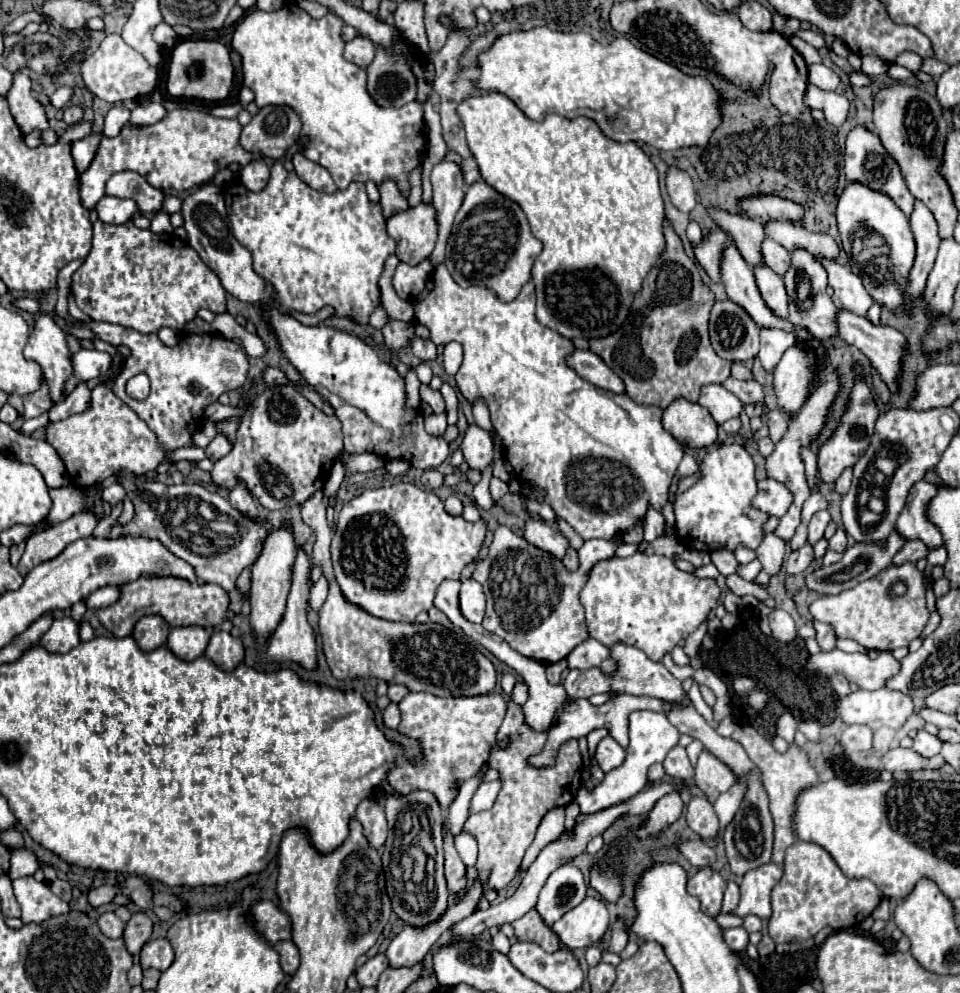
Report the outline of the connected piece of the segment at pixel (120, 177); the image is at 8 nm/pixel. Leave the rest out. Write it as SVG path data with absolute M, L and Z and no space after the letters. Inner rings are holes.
M116 173L108 179L105 194L134 199L142 213L158 213L164 203L164 191L148 185L138 173Z

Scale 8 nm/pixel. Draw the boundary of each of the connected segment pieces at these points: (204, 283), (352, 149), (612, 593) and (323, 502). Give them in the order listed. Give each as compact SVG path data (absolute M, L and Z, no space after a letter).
M102 221L94 223L92 249L72 275L72 293L76 297L76 305L94 321L116 323L140 333L156 333L160 327L180 331L188 321L196 317L200 309L210 309L214 313L226 311L226 291L220 279L216 273L212 273L212 269L208 269L208 265L204 265L204 261L188 243L172 233L158 235L148 229L138 229L132 221L118 227Z
M288 1L282 9L272 11L272 13L266 13L266 11L260 11L260 9L248 11L248 13L238 21L238 25L236 25L236 29L234 29L234 35L232 35L232 47L234 47L234 49L240 53L240 57L242 57L242 81L244 81L244 85L246 85L248 89L254 91L254 95L256 95L254 101L256 101L258 107L266 107L266 105L288 105L288 107L292 107L292 109L298 113L298 117L300 117L300 121L302 121L302 133L300 133L298 141L304 143L304 147L302 147L300 153L306 155L310 161L314 161L314 163L326 167L326 169L332 173L332 179L334 179L334 183L336 183L338 189L346 189L352 181L362 181L362 183L374 181L376 185L380 185L380 183L392 179L392 181L398 185L400 193L402 193L404 197L408 197L408 195L410 195L410 181L408 181L408 177L410 177L410 173L412 173L414 169L418 169L418 167L422 165L424 149L426 149L426 125L424 125L424 117L422 117L422 105L416 103L416 101L412 101L412 103L408 103L408 105L404 105L404 107L380 107L380 105L376 105L376 101L370 97L370 93L368 93L368 89L366 89L366 71L360 69L358 65L348 63L348 61L342 57L342 51L344 51L344 41L342 41L342 37L340 37L342 25L344 25L344 21L342 21L338 15L334 15L332 11L326 13L322 19L312 19L312 17L310 17L306 11L302 11L294 1Z
M636 553L624 559L606 559L594 565L590 577L580 593L580 603L586 609L586 627L591 638L611 647L616 642L632 645L648 653L652 661L662 661L682 639L694 633L720 603L720 587L714 579L698 579L690 573L680 571L670 557L664 555L644 555Z
M316 491L302 503L302 521L316 533L312 549L312 565L320 567L330 583L330 593L320 609L322 649L332 675L340 681L348 679L382 679L388 685L404 685L412 693L432 693L436 697L474 697L494 693L496 669L474 645L460 641L452 631L436 623L394 623L378 619L358 605L344 599L330 559L332 531L326 521L328 497Z

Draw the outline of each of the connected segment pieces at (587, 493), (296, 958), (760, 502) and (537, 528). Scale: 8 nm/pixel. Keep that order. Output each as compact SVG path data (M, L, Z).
M440 265L440 269L434 271L430 295L414 303L414 321L430 329L434 343L456 341L464 347L464 365L456 373L456 385L468 401L474 401L478 395L486 399L492 425L502 439L506 461L512 465L514 477L542 489L544 501L558 517L566 519L584 541L594 537L612 539L616 533L622 535L634 525L640 525L648 505L658 511L666 505L668 487L684 457L684 449L662 429L662 411L658 407L636 405L628 395L598 389L578 377L564 361L564 357L574 351L574 345L536 321L534 303L532 281L522 287L514 301L502 303L486 287L474 285L462 289L452 281L446 265Z
M278 941L274 949L280 953L280 965L282 971L288 975L294 975L298 965L300 965L300 953L292 941Z
M772 479L758 481L758 493L752 499L754 509L760 509L768 517L782 517L788 511L790 503L792 493L788 493L786 485L780 485L778 481Z
M530 519L526 523L526 527L524 527L524 539L530 545L534 545L534 547L546 551L546 553L550 553L556 559L562 559L566 555L568 545L570 545L564 535L560 535L554 527L546 525L542 519Z

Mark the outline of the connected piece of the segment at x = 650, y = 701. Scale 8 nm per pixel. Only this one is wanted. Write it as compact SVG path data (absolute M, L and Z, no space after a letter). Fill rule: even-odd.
M614 695L610 697L604 705L600 707L594 707L588 699L574 699L574 697L568 697L556 711L554 715L554 721L548 729L548 739L546 739L546 745L540 753L536 755L530 755L528 757L528 765L536 767L536 769L542 769L542 767L552 767L556 763L556 755L558 755L558 749L566 743L566 741L572 741L572 739L580 739L580 737L586 737L590 731L594 729L608 729L610 735L626 749L628 747L628 715L632 711L638 711L638 709L650 709L650 711L656 711L656 713L668 713L674 705L682 705L682 703L676 703L676 701L664 701L664 699L654 699L654 697L636 697L636 695Z

